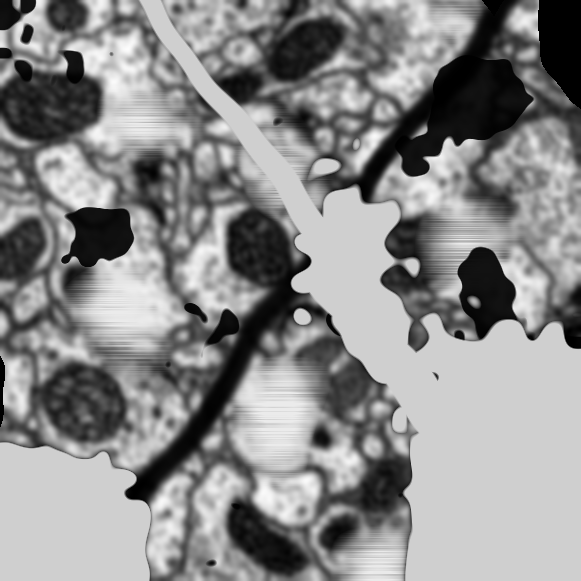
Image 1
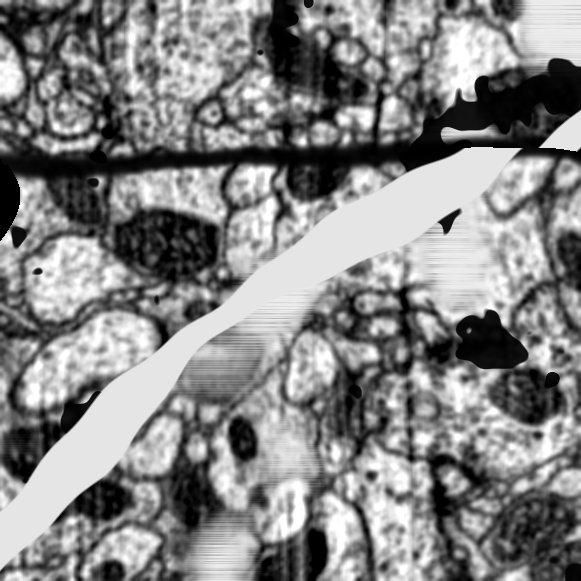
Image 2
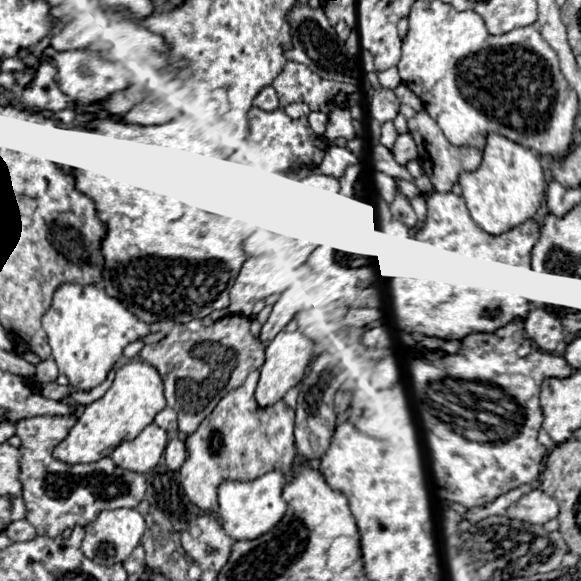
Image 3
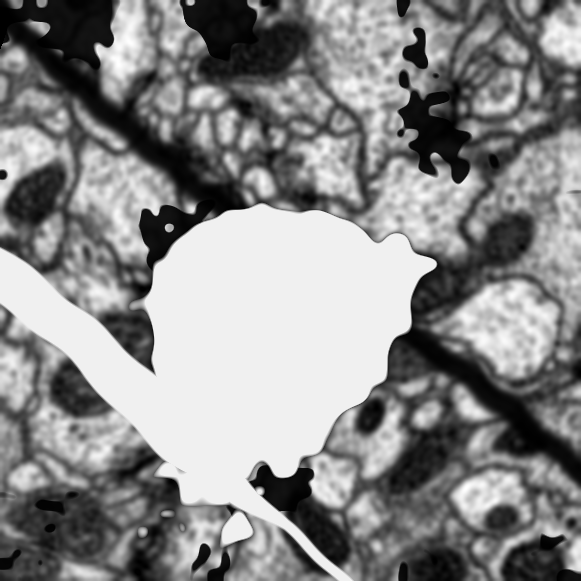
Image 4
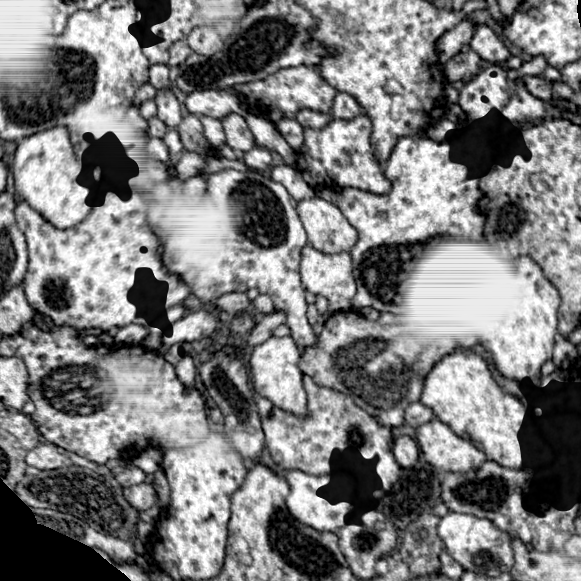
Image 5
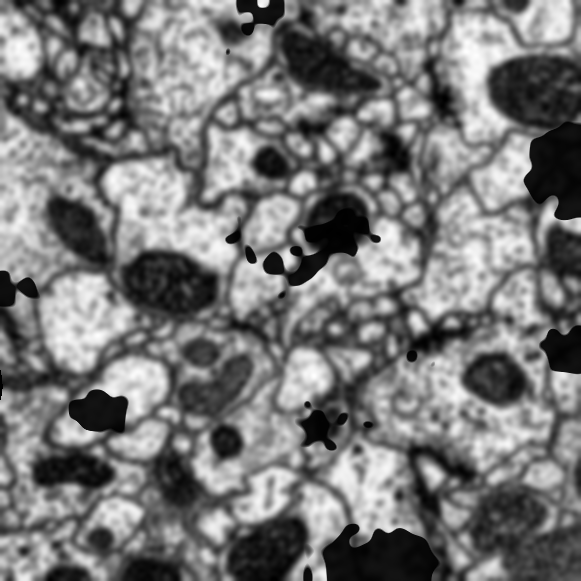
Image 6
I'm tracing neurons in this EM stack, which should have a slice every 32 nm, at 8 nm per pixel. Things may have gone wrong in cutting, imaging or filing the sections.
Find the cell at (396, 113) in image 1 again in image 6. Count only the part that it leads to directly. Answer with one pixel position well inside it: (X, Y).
(226, 114)

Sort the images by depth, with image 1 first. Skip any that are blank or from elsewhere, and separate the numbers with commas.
1, 5, 3, 4, 2, 6

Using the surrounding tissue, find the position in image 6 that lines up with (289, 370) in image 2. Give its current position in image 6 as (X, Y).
(279, 386)

